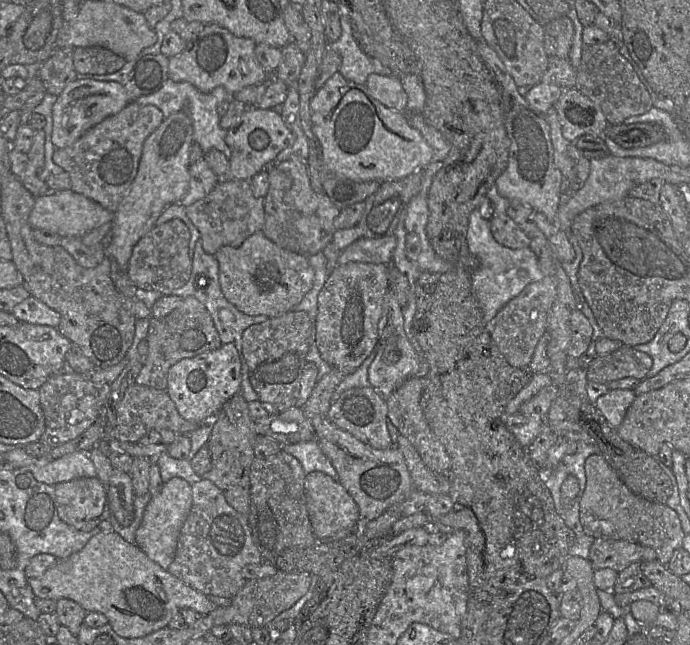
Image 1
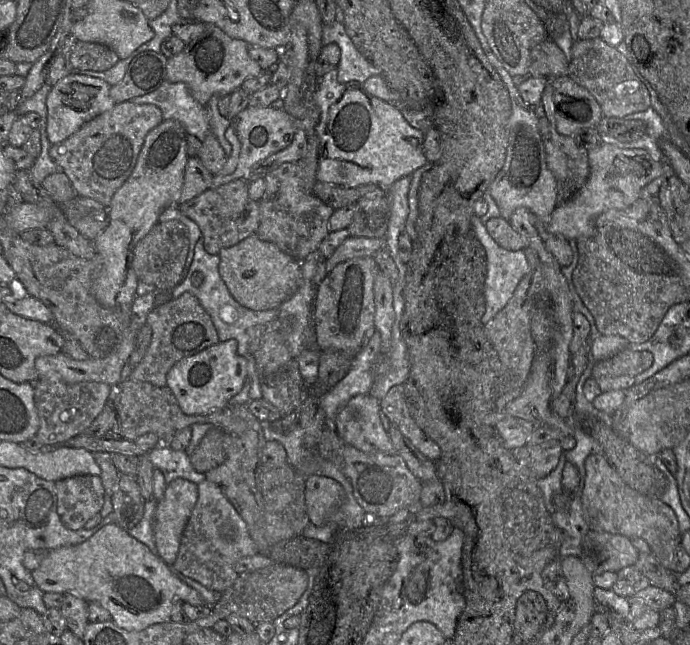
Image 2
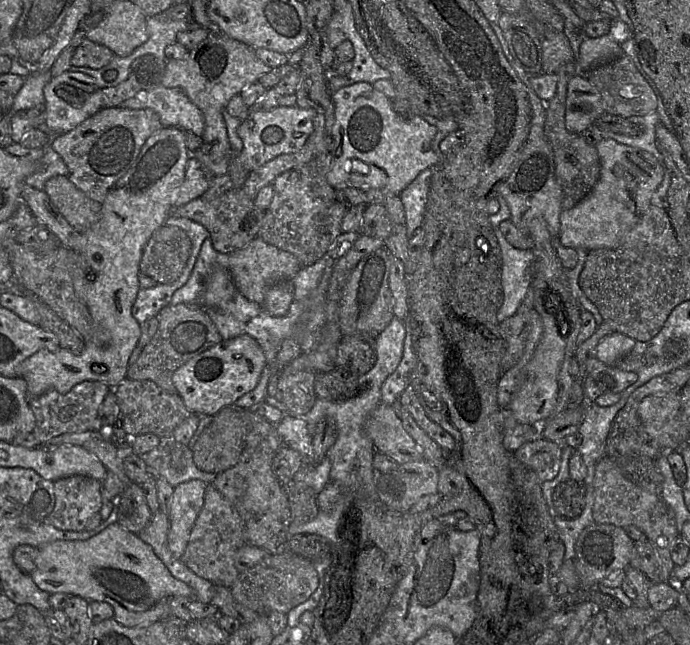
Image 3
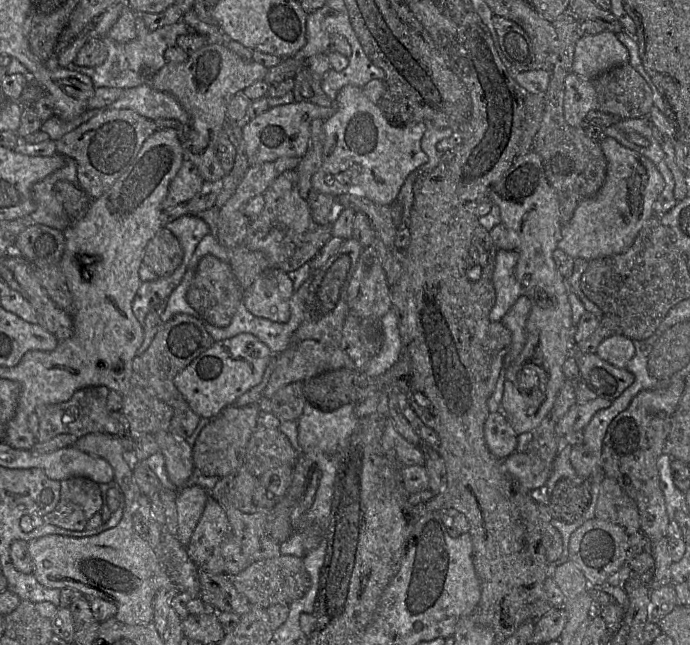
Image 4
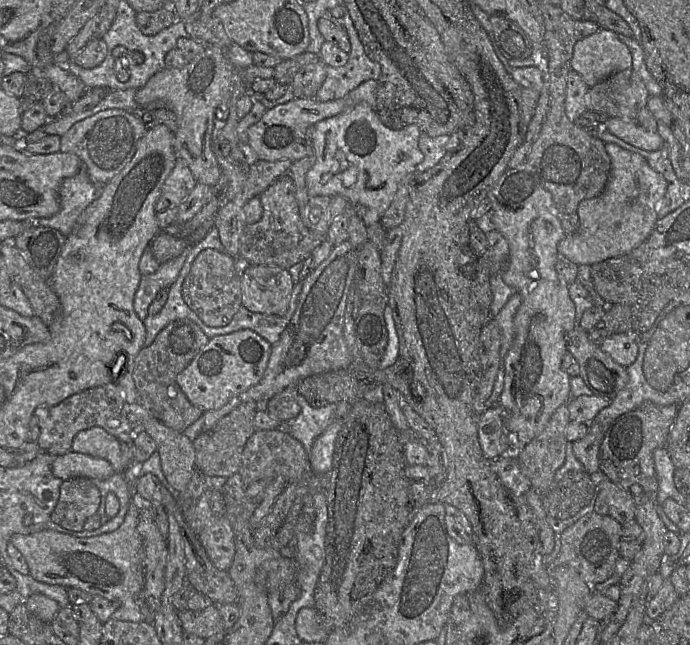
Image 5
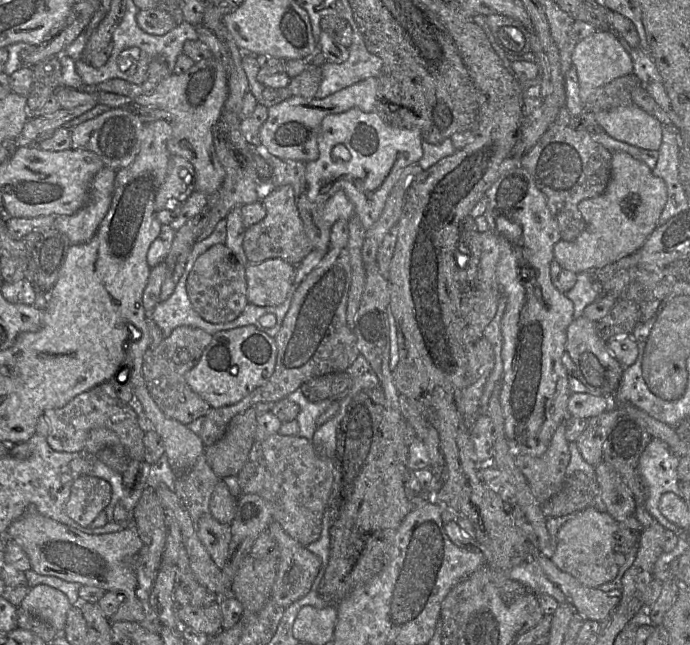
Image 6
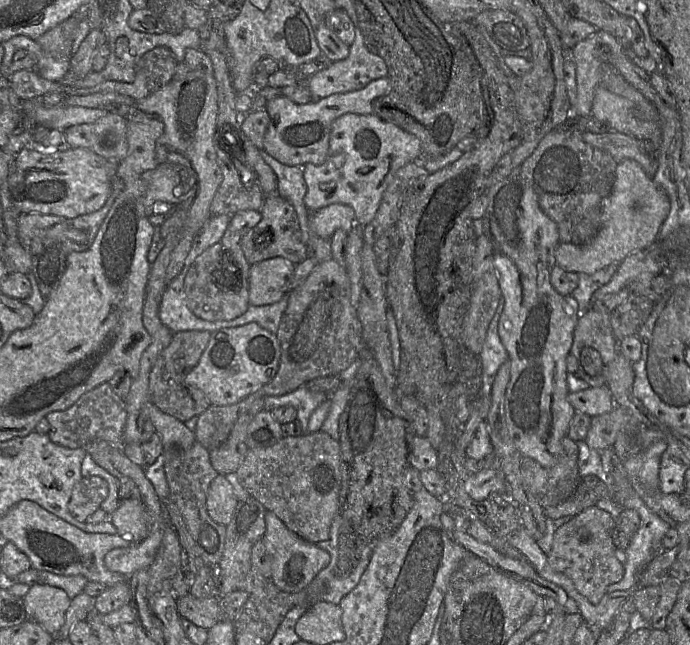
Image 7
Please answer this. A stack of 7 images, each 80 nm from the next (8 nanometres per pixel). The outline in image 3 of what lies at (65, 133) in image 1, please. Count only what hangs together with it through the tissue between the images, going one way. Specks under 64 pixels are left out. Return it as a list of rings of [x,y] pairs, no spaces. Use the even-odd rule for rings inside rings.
[[[68,70],[58,76],[51,77],[43,91],[46,108],[45,124],[53,135],[71,131],[103,108],[102,89],[92,77],[80,72]]]

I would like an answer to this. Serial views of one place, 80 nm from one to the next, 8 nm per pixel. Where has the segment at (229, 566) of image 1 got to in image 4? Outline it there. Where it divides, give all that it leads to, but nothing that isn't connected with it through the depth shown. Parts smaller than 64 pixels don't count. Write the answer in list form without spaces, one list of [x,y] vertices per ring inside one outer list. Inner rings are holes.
[[[208,494],[201,518],[195,527],[186,553],[199,570],[224,574],[221,547],[231,535],[231,526],[222,506]]]

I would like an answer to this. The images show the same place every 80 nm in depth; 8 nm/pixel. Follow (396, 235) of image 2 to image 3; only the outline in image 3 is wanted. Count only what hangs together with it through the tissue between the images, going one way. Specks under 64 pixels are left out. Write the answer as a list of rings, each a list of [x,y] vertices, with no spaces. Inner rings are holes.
[[[432,168],[417,173],[413,180],[399,194],[404,210],[404,225],[412,233],[421,225]]]

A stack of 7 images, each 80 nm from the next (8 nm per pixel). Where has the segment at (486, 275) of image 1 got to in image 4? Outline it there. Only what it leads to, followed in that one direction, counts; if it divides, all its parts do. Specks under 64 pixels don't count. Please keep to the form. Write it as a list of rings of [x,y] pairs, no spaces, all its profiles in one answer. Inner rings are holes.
[[[497,250],[493,272],[496,301],[490,311],[490,321],[501,322],[516,300],[524,295],[524,288],[516,279],[515,267],[519,259],[517,250]]]

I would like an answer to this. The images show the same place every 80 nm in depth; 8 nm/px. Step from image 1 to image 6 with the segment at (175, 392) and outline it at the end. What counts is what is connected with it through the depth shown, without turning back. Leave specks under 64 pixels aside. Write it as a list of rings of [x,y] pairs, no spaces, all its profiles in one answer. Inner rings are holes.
[[[253,325],[219,331],[212,335],[197,364],[185,374],[185,381],[210,407],[231,405],[270,379],[276,357],[275,338]]]

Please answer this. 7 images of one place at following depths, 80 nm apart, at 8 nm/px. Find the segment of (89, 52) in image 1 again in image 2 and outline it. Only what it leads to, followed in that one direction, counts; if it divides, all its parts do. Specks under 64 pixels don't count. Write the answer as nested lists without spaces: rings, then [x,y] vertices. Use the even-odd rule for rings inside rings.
[[[77,41],[70,55],[72,68],[103,72],[112,68],[119,57],[109,47],[92,42]]]

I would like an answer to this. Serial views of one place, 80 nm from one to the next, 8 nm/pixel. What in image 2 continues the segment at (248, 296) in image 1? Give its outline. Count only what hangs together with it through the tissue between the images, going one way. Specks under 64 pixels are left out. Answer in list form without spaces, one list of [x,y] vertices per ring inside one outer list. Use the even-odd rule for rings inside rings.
[[[253,234],[235,246],[219,253],[219,272],[231,295],[242,306],[264,311],[278,309],[301,285],[302,262],[291,257],[275,244]]]

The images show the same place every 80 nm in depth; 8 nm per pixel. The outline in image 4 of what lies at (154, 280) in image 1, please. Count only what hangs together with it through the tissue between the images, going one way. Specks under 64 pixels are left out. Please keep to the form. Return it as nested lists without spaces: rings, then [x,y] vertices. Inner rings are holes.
[[[162,227],[148,242],[143,264],[158,277],[169,276],[181,264],[183,254],[178,238],[166,227]]]

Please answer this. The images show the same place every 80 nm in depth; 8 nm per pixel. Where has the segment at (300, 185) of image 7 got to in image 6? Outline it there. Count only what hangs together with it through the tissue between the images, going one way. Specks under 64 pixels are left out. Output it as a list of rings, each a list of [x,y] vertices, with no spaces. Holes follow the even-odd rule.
[[[252,146],[265,159],[272,169],[271,185],[279,187],[289,185],[293,188],[296,199],[298,195],[306,193],[306,179],[299,177],[294,162],[272,156],[261,146]]]

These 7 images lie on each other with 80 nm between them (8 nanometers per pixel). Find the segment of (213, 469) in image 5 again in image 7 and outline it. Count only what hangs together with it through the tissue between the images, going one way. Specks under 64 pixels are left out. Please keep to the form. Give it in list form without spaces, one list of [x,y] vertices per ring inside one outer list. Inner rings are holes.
[[[245,413],[235,422],[228,439],[218,448],[210,451],[210,462],[218,474],[237,472],[242,464],[248,446],[247,429],[253,416]]]

